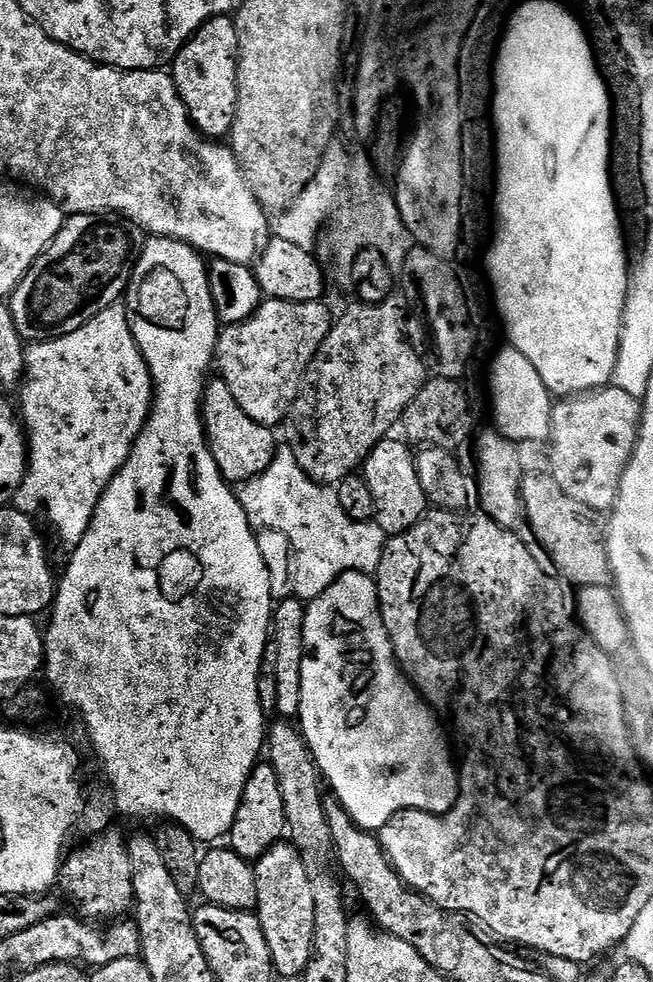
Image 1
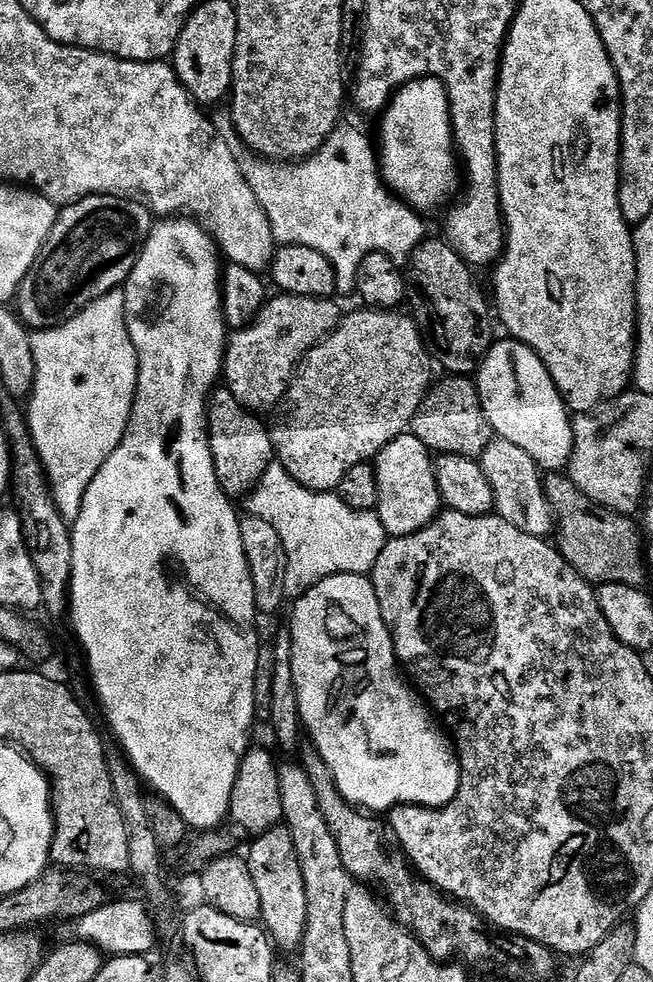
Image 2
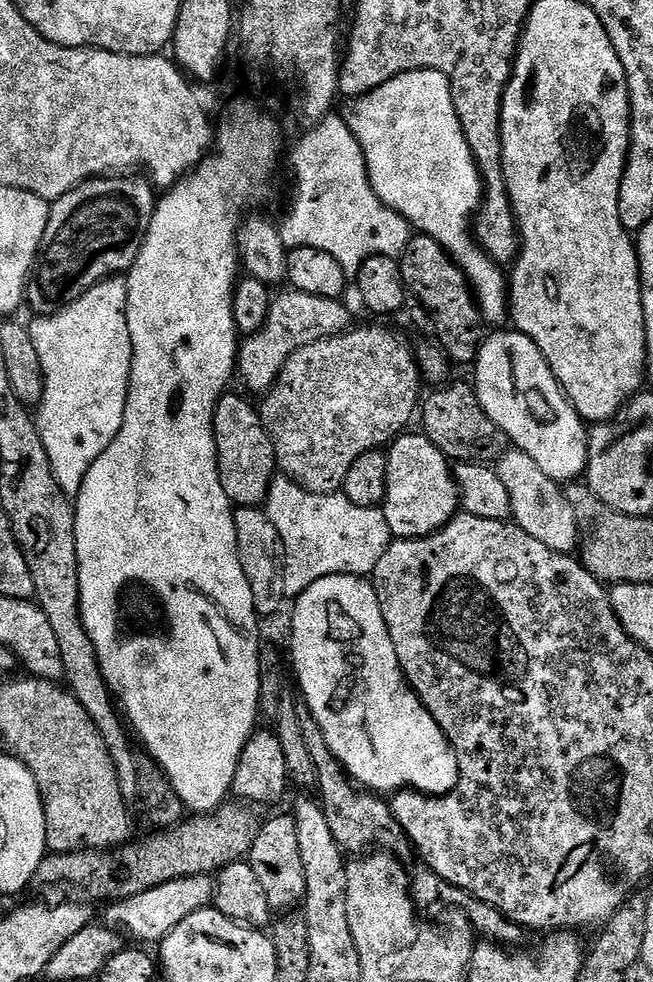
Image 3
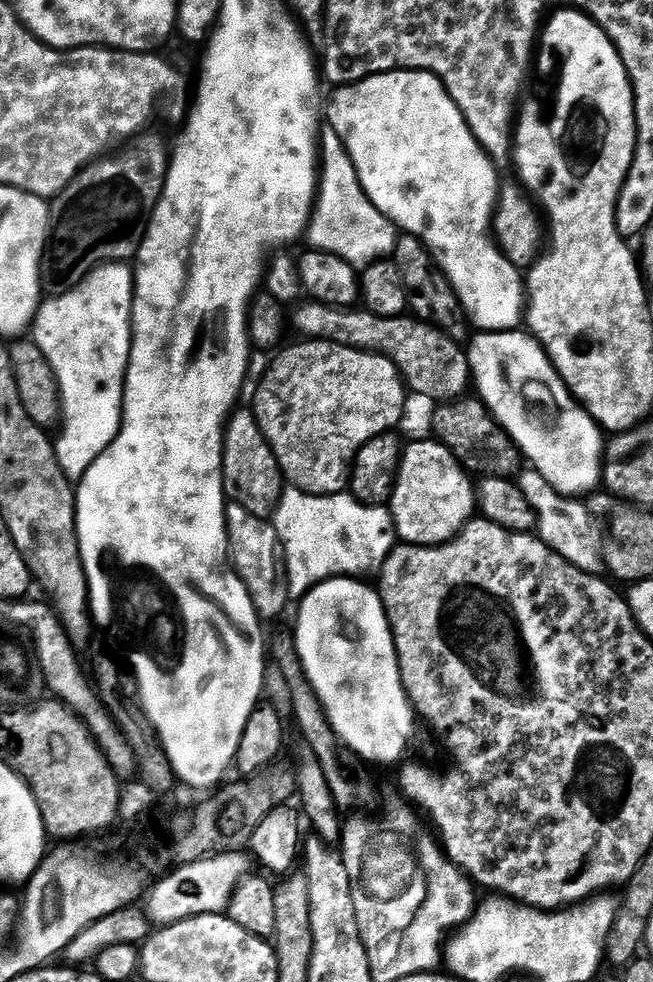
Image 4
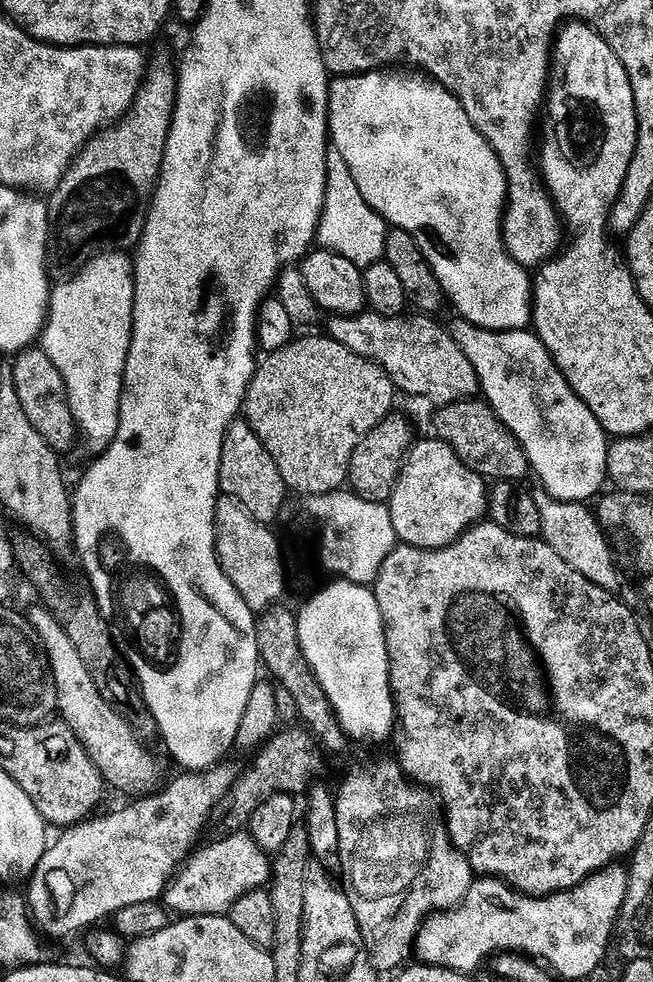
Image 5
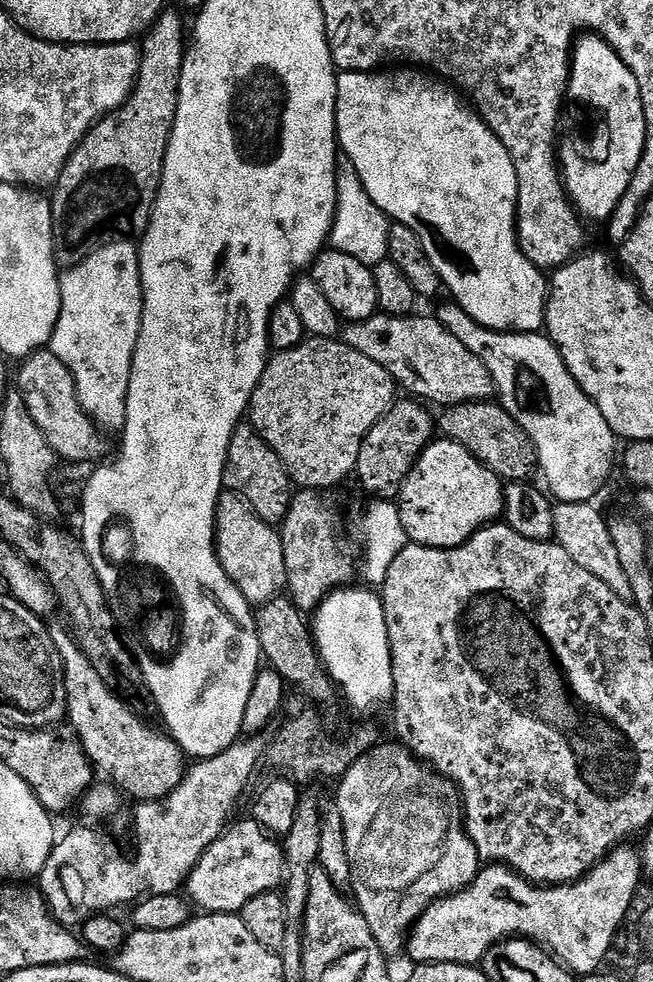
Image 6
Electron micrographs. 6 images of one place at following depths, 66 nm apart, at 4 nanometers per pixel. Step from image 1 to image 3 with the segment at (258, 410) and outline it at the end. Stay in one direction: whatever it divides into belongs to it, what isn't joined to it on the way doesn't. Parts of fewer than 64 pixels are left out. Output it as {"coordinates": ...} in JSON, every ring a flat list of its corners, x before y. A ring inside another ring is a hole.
{"coordinates":[[287,291,273,299,270,314,262,330,258,330,258,334,247,337,240,346,239,379,244,379,245,386,257,394,269,392,274,387,282,366,286,366,286,362,298,350,302,350,302,346,310,346,319,340,328,340,331,336,338,336,341,332,349,331,353,323,343,299,331,300,318,298,314,294,305,292]]}

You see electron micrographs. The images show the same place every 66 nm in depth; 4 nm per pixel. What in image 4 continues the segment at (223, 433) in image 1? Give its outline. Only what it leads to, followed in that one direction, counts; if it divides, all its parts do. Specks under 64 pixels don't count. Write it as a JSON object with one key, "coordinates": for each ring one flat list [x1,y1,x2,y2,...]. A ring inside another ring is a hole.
{"coordinates":[[244,406,228,417,224,430,224,495,242,510,250,510,255,516,271,517,286,487,280,472,278,458,266,442,251,407]]}

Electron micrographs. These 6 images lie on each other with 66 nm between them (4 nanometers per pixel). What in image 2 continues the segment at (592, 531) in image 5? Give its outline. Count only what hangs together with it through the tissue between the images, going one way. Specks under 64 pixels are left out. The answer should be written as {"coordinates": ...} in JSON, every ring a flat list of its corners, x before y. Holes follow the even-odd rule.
{"coordinates":[[499,438,493,439,478,459,480,469,486,474,490,490,494,494,495,515,531,536,551,537,554,532,554,513,544,493,542,469,536,460,530,458,530,454,522,450,522,446,514,446,514,442]]}

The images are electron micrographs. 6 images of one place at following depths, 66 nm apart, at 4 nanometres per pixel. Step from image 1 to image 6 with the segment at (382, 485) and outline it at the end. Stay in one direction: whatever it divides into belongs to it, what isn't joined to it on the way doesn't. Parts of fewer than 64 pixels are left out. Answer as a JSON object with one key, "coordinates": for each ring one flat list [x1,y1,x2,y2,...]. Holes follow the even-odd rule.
{"coordinates":[[433,439,416,457,416,465,400,486,398,507,409,541,427,548,457,548,481,528,499,521,505,485,485,464,479,464,458,442]]}

